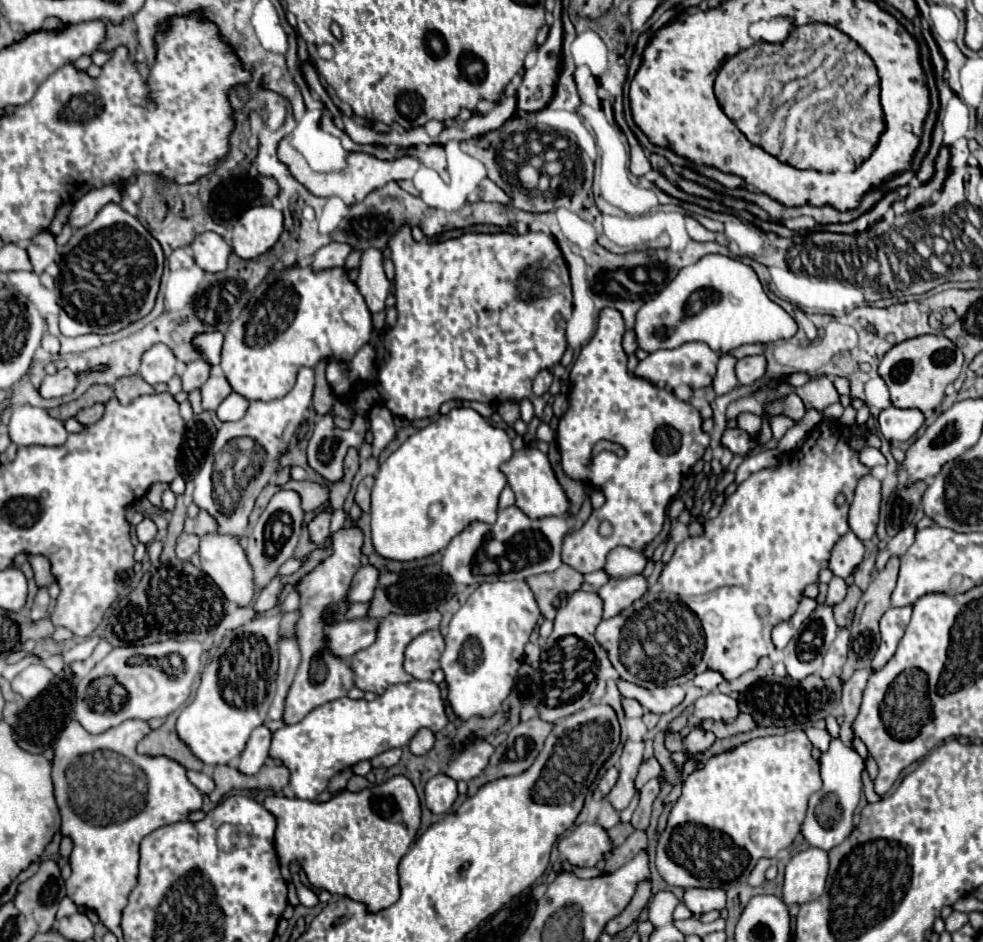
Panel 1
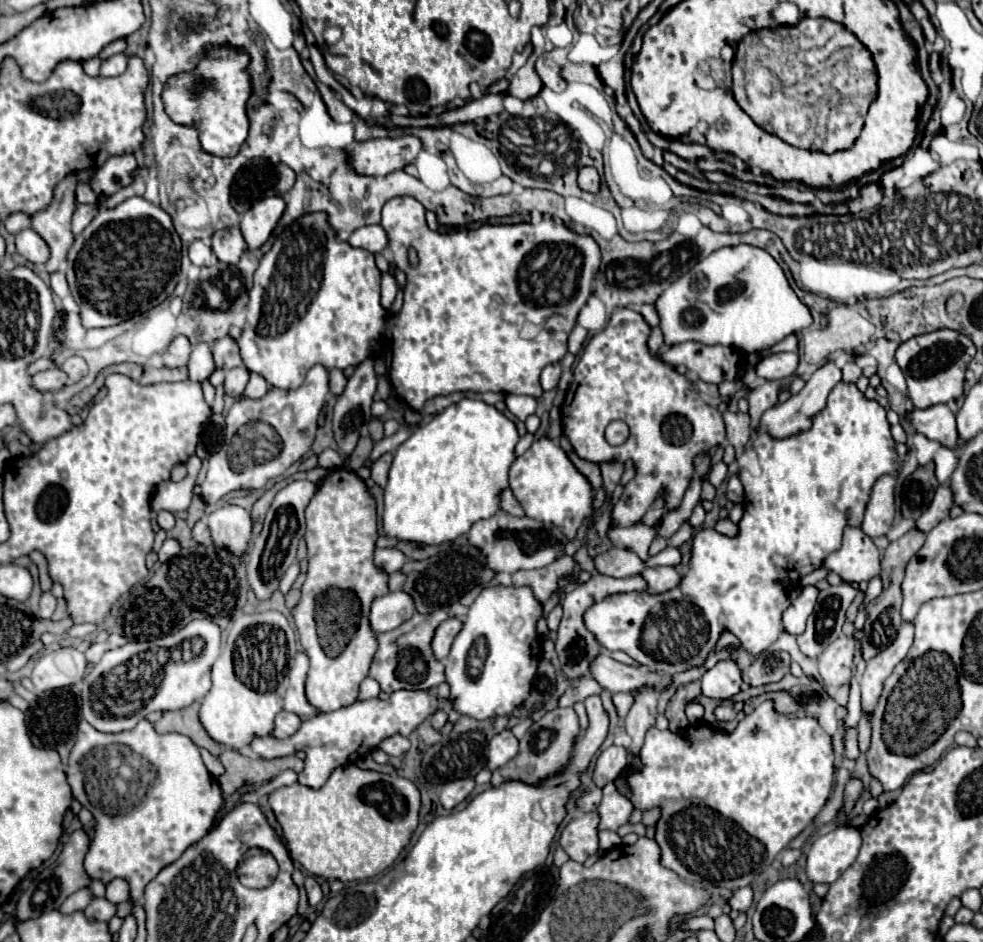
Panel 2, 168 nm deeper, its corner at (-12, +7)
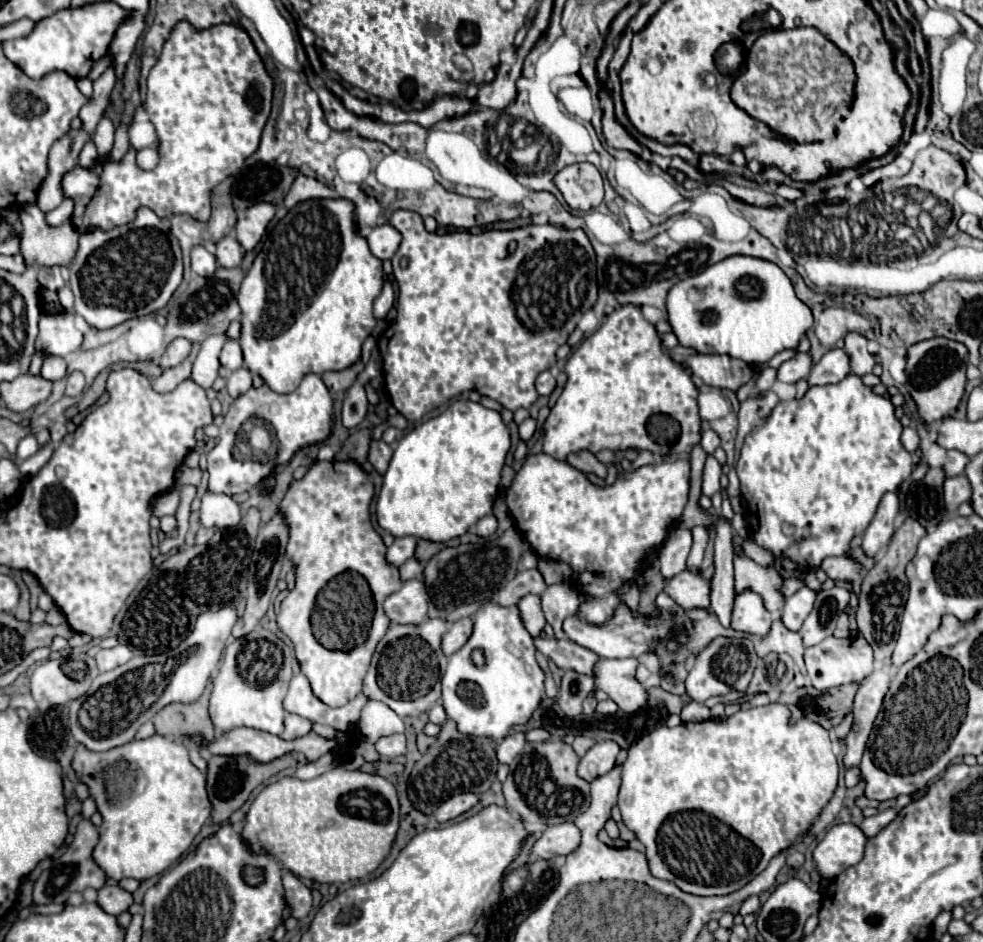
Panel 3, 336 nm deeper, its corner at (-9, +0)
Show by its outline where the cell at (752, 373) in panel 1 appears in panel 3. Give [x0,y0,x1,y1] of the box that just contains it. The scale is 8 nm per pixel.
[778,353,812,383]

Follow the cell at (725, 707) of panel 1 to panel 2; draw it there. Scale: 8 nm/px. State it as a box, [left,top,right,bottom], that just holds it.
[701,660,741,698]

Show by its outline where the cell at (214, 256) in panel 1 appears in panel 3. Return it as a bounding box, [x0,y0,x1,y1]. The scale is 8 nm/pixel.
[216,235,244,269]

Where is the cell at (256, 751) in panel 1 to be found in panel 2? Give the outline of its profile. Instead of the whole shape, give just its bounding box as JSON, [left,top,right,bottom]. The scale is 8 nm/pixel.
[273,710,301,738]

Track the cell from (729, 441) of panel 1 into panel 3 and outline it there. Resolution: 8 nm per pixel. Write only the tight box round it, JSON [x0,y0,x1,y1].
[810,349,850,387]

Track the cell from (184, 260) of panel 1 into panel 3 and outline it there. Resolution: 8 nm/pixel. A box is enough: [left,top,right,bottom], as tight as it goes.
[192,247,216,275]

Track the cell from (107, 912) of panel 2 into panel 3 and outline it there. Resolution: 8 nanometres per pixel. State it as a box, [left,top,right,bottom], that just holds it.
[96,883,132,915]

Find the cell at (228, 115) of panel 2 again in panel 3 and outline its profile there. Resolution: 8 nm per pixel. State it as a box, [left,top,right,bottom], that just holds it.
[62,21,274,231]

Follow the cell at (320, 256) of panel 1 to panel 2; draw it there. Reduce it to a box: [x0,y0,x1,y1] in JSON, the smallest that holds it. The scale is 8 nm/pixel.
[349,224,387,254]

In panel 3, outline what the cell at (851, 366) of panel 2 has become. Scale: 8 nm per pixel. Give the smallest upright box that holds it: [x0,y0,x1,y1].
[846,333,874,375]

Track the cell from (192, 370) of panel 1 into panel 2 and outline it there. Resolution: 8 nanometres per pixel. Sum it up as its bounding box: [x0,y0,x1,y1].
[213,336,243,370]

